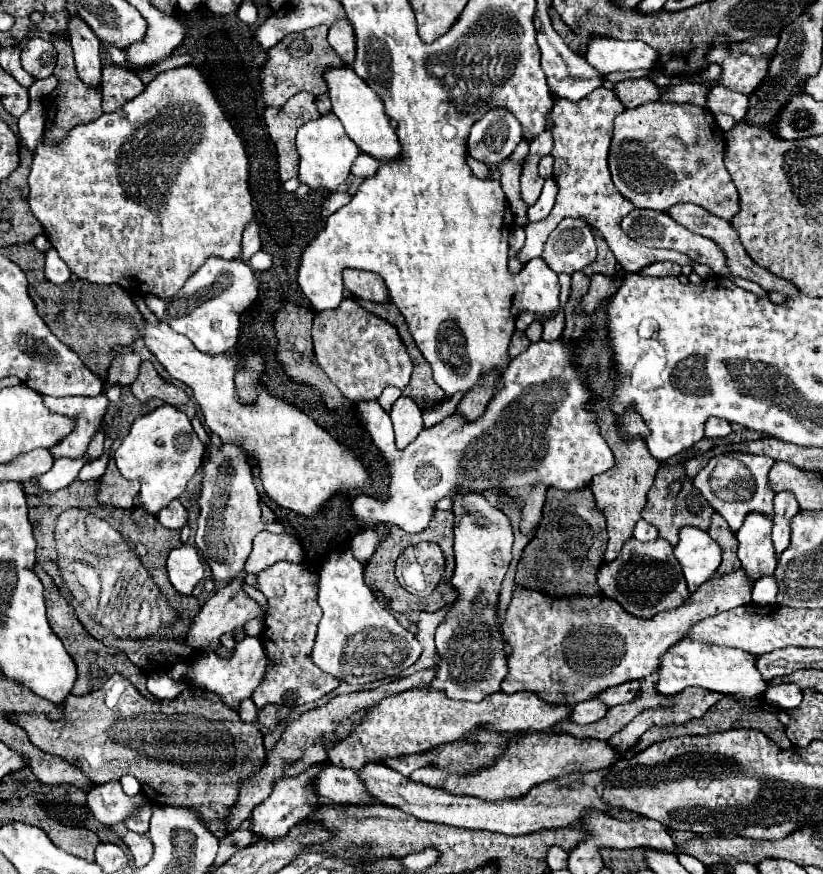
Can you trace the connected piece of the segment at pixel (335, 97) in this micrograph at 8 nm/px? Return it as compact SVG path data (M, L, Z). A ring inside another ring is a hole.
M325 67L323 79L327 83L327 95L333 103L333 113L339 117L347 135L357 143L357 147L379 161L395 159L399 155L399 141L395 129L389 125L381 99L371 91L371 87L365 85L365 81L349 67Z

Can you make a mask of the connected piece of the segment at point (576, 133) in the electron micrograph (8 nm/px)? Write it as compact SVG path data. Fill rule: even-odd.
M597 87L591 91L591 95L583 97L577 103L569 103L567 99L555 99L553 109L551 109L551 133L555 139L553 151L551 155L555 157L555 181L559 185L559 193L555 199L555 207L551 209L549 217L537 223L529 223L525 227L527 239L523 249L517 253L517 257L521 259L521 263L531 261L533 257L541 257L543 253L543 245L549 237L549 233L557 227L557 223L563 217L585 217L587 223L595 229L599 229L599 233L605 237L609 249L613 251L617 263L621 265L623 271L627 273L635 273L641 267L647 267L651 263L657 261L673 261L677 265L691 265L693 271L701 277L701 279L709 279L709 267L701 265L701 263L693 263L687 255L681 255L677 251L671 249L649 249L649 247L639 247L633 239L629 239L619 223L621 219L633 211L633 203L629 203L629 199L625 199L613 185L611 181L611 173L607 169L607 153L609 153L609 143L611 143L611 135L613 135L613 119L625 111L625 105L619 101L619 97L607 89L607 87Z

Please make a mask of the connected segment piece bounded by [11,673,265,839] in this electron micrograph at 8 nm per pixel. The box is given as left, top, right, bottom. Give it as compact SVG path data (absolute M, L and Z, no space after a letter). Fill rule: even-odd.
M115 673L101 689L89 695L69 695L63 709L65 723L53 723L45 715L13 715L11 719L27 731L33 745L81 767L83 773L89 775L89 779L93 779L97 785L119 781L123 775L133 775L139 779L151 805L197 807L219 839L229 835L227 817L237 803L241 781L255 775L265 763L263 735L257 731L257 727L253 723L243 723L235 709L227 709L225 703L221 703L221 699L217 699L213 693L193 685L173 701L153 703L139 695L139 691L127 679Z

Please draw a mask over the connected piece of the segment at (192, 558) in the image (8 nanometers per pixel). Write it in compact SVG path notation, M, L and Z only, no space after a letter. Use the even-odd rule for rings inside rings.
M185 543L173 549L167 557L167 573L179 593L191 595L193 587L203 579L203 565L195 547Z

